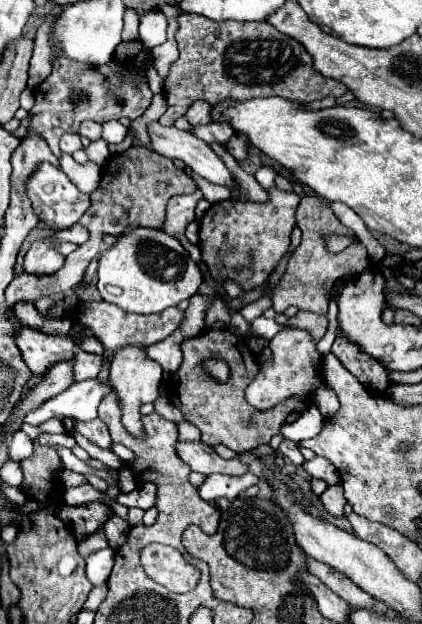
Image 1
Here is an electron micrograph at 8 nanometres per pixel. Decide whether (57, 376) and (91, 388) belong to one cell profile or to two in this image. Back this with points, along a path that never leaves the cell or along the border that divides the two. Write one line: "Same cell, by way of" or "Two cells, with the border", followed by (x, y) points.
Two cells, with the border (23, 422), (24, 417), (30, 411), (37, 409), (48, 399), (63, 393), (75, 382)

